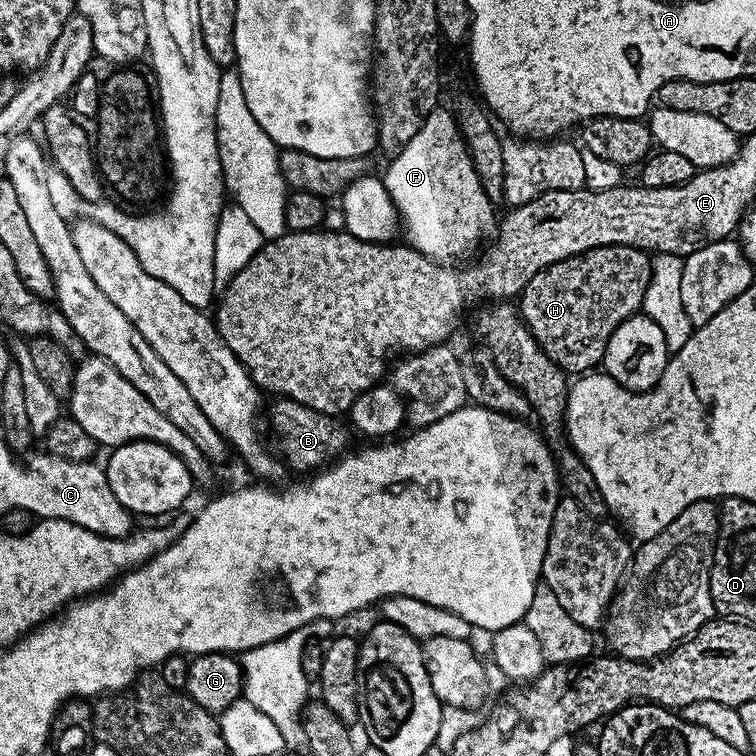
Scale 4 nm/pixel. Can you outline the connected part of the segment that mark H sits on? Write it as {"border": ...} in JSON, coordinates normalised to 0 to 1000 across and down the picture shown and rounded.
{"border":[[[823,323],[791,325],[786,331],[743,341],[743,347],[733,347],[706,362],[685,393],[685,411],[712,458],[747,495],[776,495],[798,478],[812,437],[851,409],[861,366],[860,339],[851,328],[828,328]]]}

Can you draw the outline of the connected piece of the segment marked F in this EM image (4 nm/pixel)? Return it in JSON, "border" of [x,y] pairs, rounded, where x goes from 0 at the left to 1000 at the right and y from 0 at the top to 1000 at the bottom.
{"border":[[[578,140],[569,152],[562,153],[561,165],[553,172],[553,177],[548,177],[548,183],[537,188],[530,201],[517,208],[512,216],[513,224],[505,228],[505,237],[524,275],[533,311],[534,307],[540,311],[537,317],[544,327],[552,328],[570,344],[603,347],[607,339],[616,337],[634,320],[640,302],[652,300],[652,266],[640,255],[630,221],[624,218],[624,209],[608,179],[608,169],[603,165],[602,152],[594,144],[591,148],[587,140]]]}

